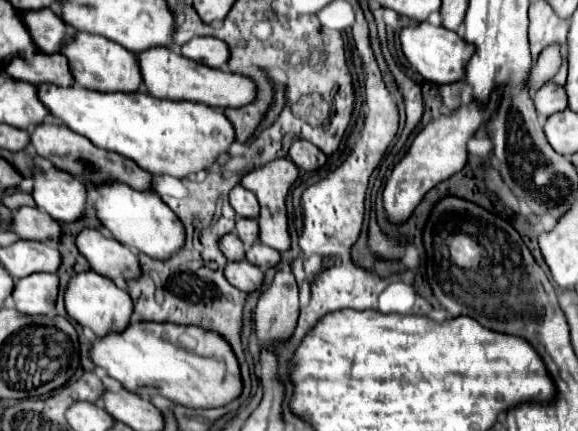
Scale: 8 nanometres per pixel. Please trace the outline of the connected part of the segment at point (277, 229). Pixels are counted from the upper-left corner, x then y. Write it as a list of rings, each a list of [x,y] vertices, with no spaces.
[[[281,158],[281,160],[273,160],[269,162],[267,166],[261,166],[261,168],[255,168],[251,170],[245,178],[243,178],[243,186],[249,188],[251,192],[257,194],[259,198],[259,204],[261,204],[261,216],[259,216],[259,226],[261,226],[261,242],[279,250],[279,252],[285,252],[291,248],[291,236],[289,236],[289,220],[287,220],[287,208],[285,208],[285,200],[287,200],[287,194],[289,194],[289,188],[295,184],[295,180],[299,178],[299,170],[297,166],[287,160],[287,158]]]

